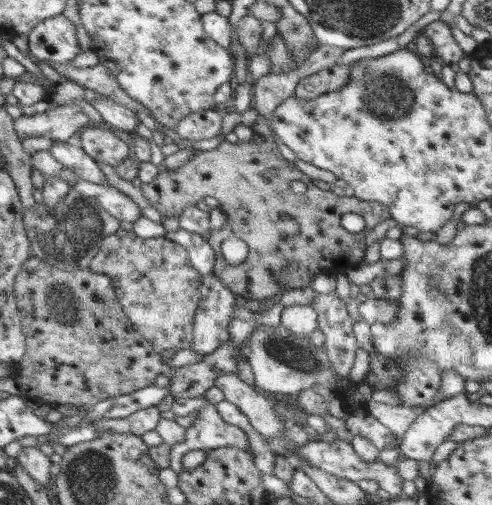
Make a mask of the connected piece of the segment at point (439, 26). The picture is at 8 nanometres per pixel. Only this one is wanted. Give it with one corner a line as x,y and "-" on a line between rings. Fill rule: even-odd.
440,20
431,22
421,30
421,34
433,43
434,54
449,65
458,64
461,58
469,57
454,40
450,27

